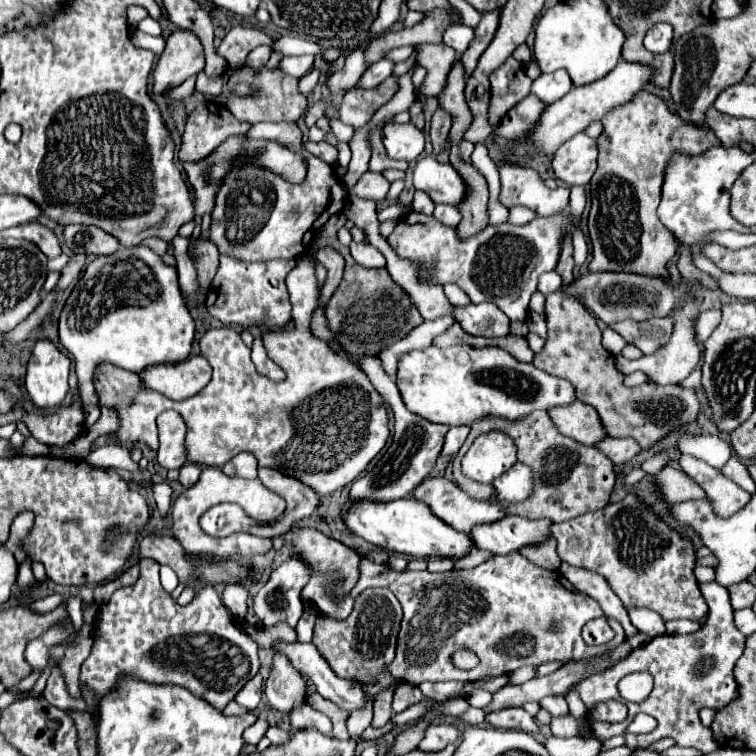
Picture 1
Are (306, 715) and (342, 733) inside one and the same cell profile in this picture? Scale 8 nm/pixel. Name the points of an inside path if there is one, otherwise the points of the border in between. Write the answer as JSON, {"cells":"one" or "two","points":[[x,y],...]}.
{"cells":"two","points":[[305,699],[310,706],[313,706],[330,719],[333,726],[332,735]]}

